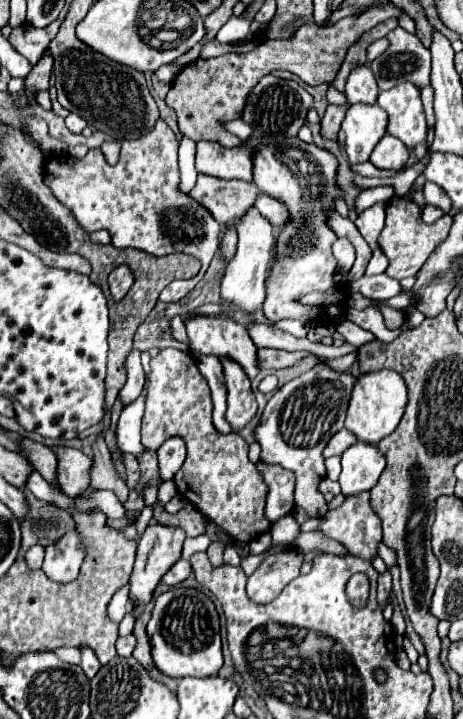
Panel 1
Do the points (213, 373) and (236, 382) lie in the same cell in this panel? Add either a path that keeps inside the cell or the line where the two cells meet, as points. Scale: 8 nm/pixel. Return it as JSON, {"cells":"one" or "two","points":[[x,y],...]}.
{"cells":"two","points":[[220,358],[223,366],[225,385],[227,386],[226,420],[231,424],[232,432]]}

